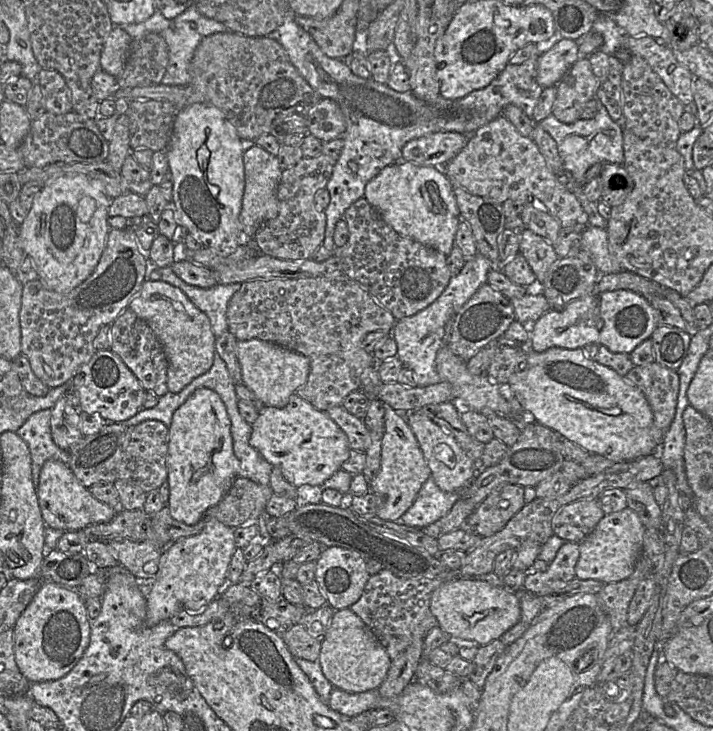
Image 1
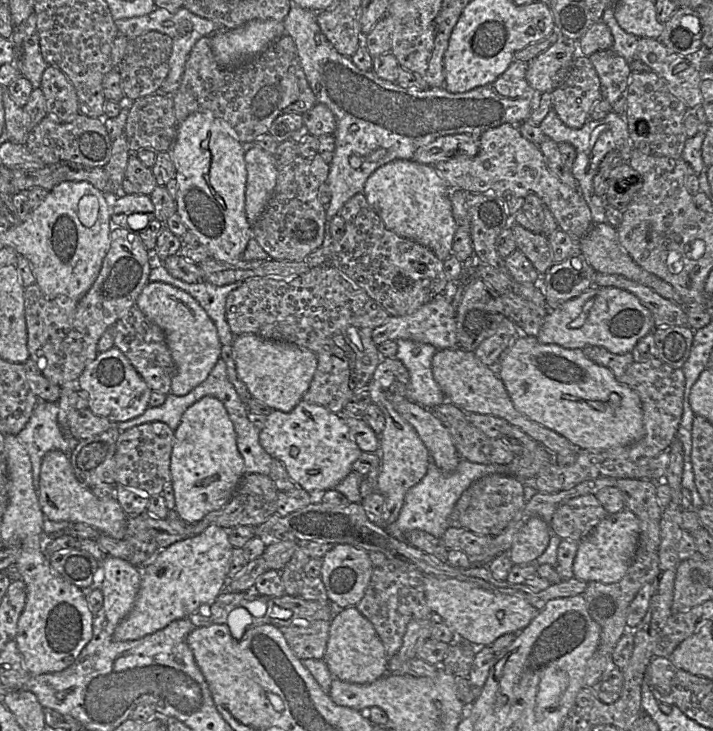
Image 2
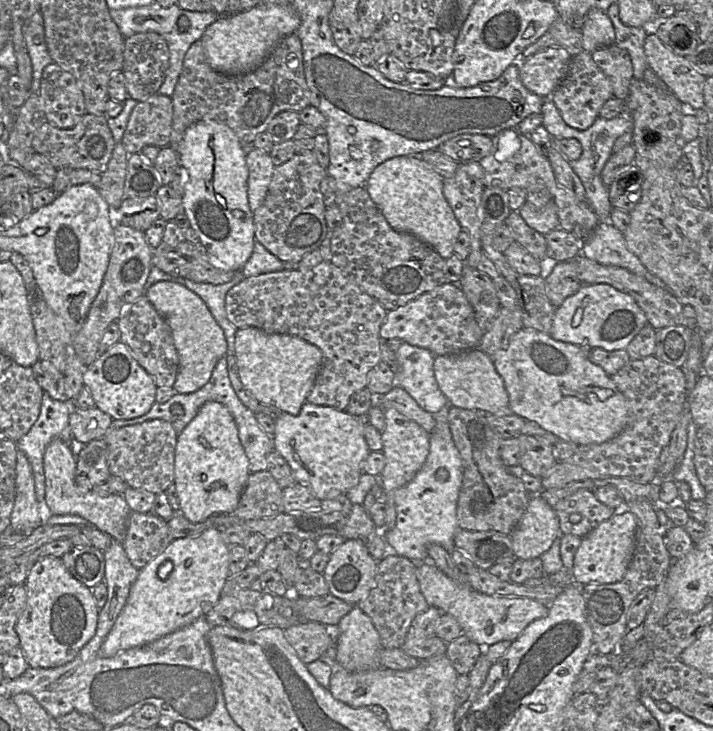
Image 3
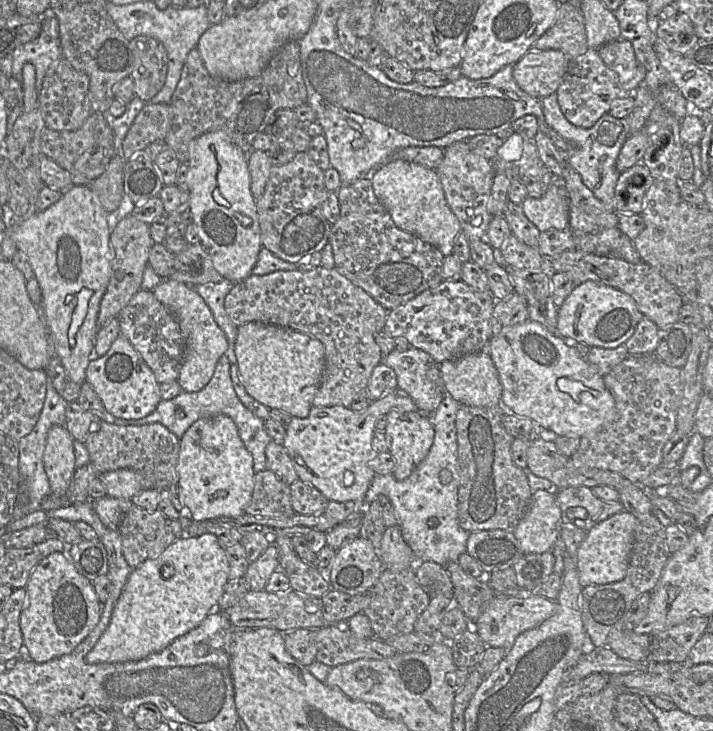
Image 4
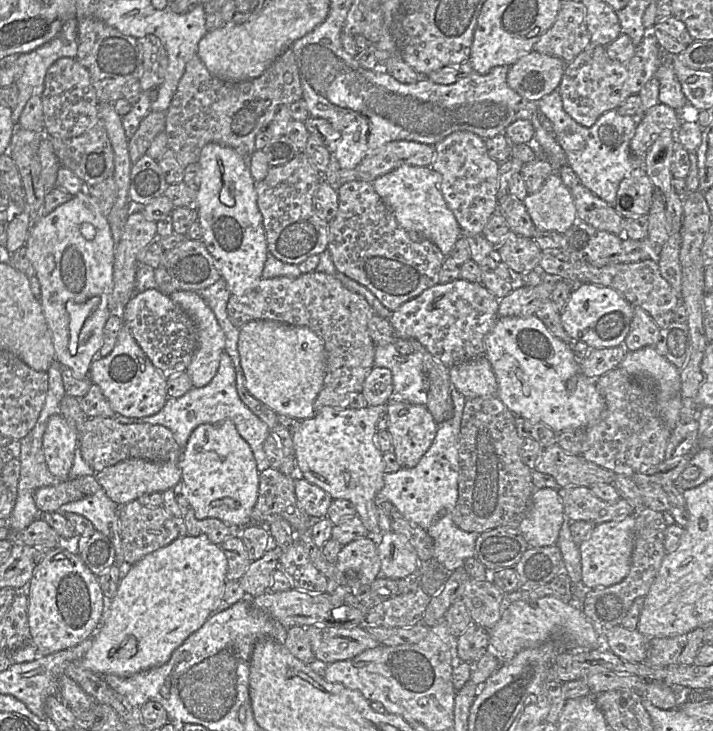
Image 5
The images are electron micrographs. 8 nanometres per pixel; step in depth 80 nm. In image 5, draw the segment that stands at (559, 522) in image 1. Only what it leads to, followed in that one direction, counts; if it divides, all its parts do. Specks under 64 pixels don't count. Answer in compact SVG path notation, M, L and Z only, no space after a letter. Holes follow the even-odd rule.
M585 486L558 488L565 517L570 522L590 521L595 525L612 520L622 520L635 514L629 503L619 498L615 502L603 501Z

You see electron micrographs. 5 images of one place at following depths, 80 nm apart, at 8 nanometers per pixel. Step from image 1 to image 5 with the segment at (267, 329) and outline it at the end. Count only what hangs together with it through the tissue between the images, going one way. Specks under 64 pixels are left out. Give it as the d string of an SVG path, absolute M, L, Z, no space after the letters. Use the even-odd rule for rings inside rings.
M313 271L297 278L285 276L264 279L241 296L230 296L227 312L232 324L240 329L253 320L272 320L312 330L324 342L327 374L315 400L315 410L324 406L349 408L374 367L376 345L372 341L368 322L376 315L366 299L348 290L335 275Z

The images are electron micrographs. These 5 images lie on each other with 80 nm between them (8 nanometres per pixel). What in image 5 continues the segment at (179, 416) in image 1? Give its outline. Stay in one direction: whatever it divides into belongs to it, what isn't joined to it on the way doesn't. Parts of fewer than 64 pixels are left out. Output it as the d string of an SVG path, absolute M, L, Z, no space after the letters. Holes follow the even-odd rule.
M233 421L197 426L182 450L179 466L186 497L198 520L220 519L233 529L243 529L251 524L260 472L250 445L240 436Z

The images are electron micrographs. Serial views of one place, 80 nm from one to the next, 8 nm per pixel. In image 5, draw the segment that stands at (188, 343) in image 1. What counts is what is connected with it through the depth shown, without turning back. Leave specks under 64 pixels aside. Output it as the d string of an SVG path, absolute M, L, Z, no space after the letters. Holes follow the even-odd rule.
M176 291L169 295L193 321L197 329L198 346L185 372L193 388L206 386L216 375L225 335L215 314L198 292Z

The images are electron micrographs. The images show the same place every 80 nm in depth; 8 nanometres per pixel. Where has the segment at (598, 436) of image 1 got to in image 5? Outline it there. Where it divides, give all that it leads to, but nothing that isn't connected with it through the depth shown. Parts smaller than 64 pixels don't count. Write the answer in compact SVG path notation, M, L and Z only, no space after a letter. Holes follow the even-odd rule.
M535 315L529 317L499 317L485 339L485 356L491 364L497 380L498 388L496 396L516 417L523 417L532 422L540 422L551 428L556 433L560 433L565 430L586 428L587 426L595 423L605 409L605 401L597 390L594 380L589 379L582 373L580 361L577 360L572 348L572 345L574 343L575 341L573 341L573 343L569 345L554 336L547 329L545 324Z

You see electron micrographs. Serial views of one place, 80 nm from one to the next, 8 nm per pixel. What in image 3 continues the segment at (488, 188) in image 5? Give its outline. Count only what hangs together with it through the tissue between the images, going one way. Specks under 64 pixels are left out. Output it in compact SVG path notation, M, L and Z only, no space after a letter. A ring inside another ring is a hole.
M470 161L459 163L455 174L451 178L443 180L444 197L452 209L461 229L468 234L470 240L470 252L466 260L464 260L464 267L477 268L482 255L480 221L478 219L477 209L485 188L483 185L483 176L484 171L479 162Z

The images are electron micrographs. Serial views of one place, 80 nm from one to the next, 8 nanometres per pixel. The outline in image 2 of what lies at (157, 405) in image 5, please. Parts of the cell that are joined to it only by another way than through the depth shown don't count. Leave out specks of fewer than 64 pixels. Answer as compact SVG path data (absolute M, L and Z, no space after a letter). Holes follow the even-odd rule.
M117 348L98 353L77 380L80 390L89 395L88 409L95 415L120 423L142 415L149 407L152 390L138 374L126 356Z

